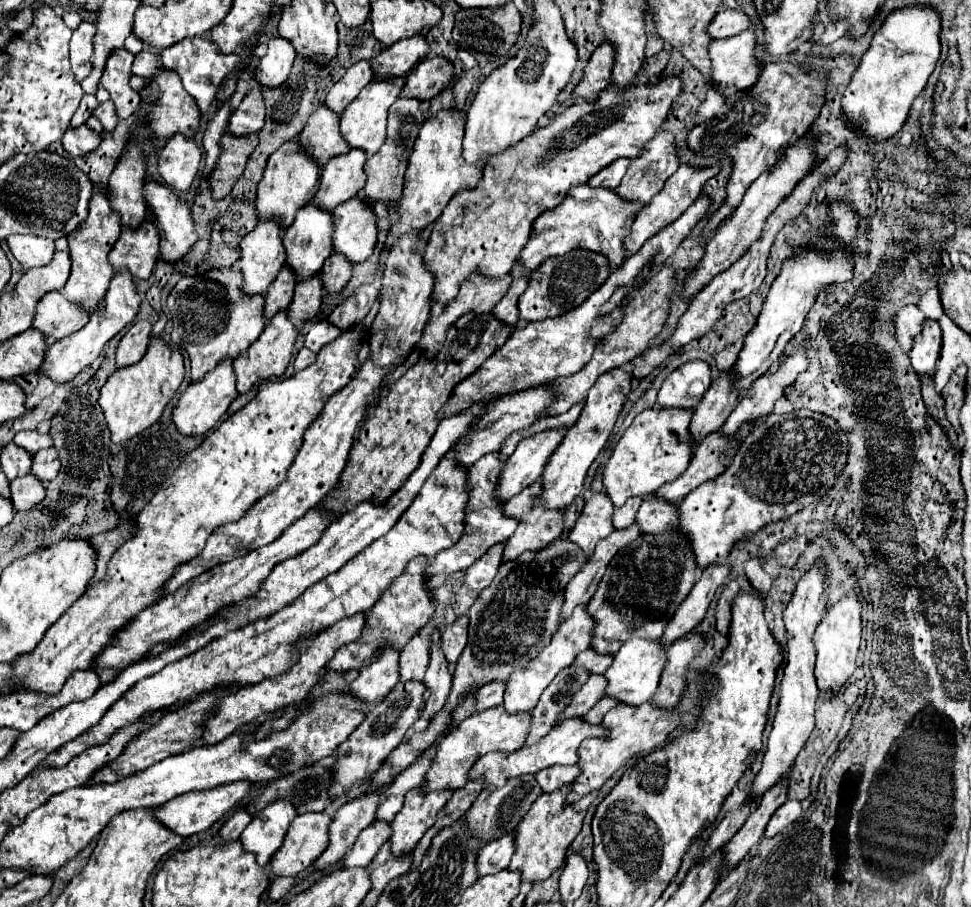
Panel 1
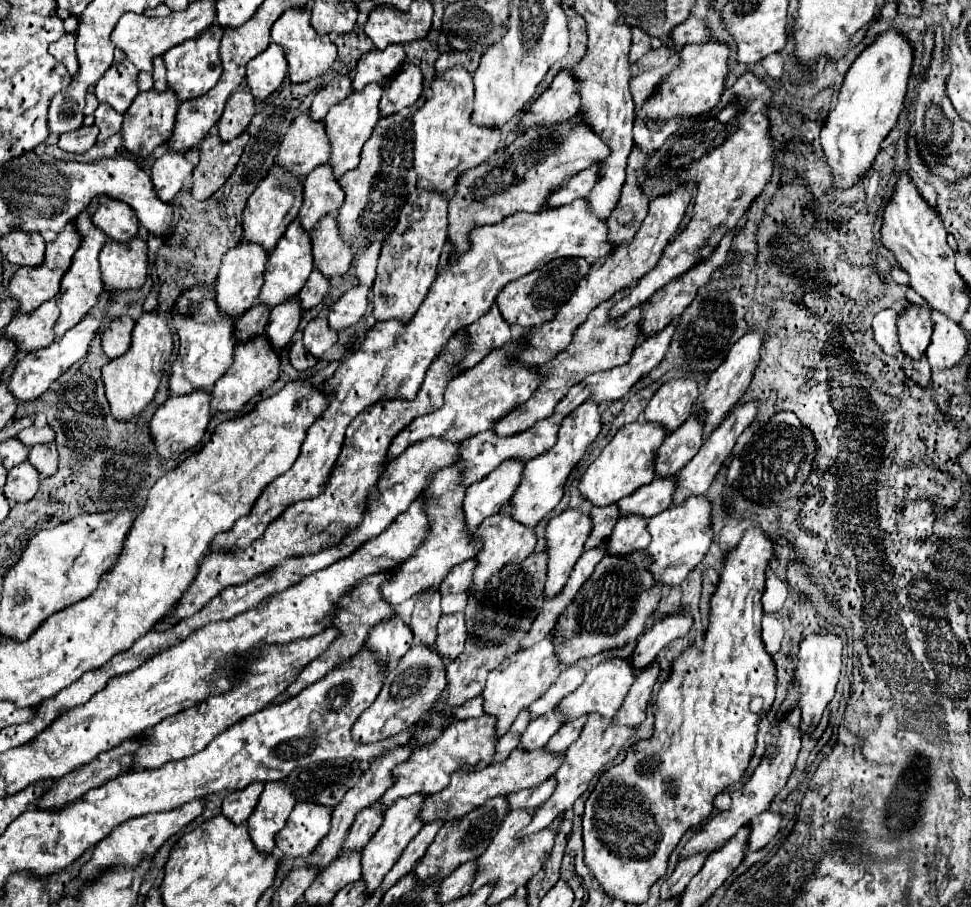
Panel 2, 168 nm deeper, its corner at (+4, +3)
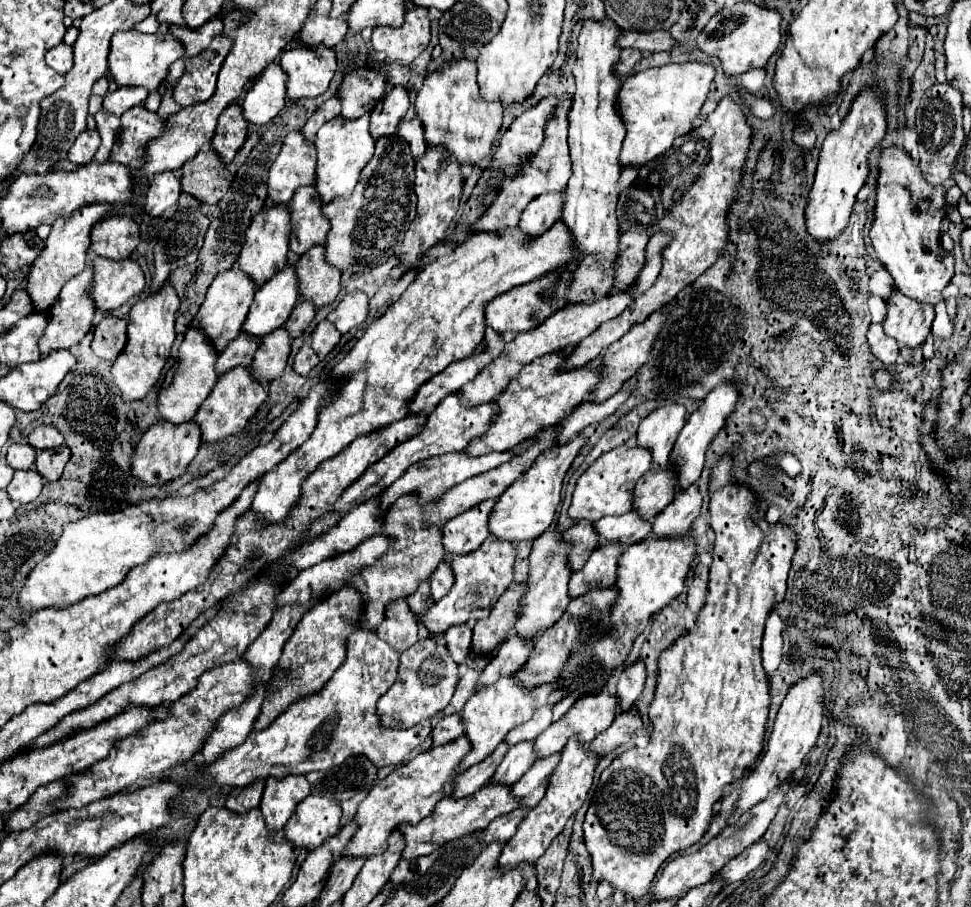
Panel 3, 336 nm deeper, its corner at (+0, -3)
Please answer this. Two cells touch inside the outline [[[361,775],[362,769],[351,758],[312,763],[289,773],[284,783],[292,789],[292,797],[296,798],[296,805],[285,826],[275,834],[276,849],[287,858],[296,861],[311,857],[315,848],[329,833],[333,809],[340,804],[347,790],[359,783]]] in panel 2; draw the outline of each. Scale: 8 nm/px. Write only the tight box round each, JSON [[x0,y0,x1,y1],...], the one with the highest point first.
[[284,760,362,809],[275,803,332,861]]

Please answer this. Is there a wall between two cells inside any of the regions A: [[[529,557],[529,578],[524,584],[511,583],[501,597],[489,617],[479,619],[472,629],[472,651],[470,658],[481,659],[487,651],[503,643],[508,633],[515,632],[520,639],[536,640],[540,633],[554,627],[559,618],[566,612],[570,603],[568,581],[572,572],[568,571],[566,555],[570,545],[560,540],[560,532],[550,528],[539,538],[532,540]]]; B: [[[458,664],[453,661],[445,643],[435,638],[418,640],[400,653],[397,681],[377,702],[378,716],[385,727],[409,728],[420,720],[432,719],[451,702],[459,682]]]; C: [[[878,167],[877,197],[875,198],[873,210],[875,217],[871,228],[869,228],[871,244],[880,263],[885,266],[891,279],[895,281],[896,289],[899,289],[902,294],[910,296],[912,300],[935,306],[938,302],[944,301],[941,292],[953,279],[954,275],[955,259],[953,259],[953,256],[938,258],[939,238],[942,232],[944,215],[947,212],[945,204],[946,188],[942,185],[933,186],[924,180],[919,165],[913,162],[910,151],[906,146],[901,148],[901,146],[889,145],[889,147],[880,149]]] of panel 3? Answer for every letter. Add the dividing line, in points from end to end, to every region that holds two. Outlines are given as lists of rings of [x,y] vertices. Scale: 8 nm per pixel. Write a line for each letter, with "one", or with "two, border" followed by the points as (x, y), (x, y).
A: two, border (525, 583), (525, 591), (518, 599), (519, 610), (515, 617), (514, 631)
B: one
C: one

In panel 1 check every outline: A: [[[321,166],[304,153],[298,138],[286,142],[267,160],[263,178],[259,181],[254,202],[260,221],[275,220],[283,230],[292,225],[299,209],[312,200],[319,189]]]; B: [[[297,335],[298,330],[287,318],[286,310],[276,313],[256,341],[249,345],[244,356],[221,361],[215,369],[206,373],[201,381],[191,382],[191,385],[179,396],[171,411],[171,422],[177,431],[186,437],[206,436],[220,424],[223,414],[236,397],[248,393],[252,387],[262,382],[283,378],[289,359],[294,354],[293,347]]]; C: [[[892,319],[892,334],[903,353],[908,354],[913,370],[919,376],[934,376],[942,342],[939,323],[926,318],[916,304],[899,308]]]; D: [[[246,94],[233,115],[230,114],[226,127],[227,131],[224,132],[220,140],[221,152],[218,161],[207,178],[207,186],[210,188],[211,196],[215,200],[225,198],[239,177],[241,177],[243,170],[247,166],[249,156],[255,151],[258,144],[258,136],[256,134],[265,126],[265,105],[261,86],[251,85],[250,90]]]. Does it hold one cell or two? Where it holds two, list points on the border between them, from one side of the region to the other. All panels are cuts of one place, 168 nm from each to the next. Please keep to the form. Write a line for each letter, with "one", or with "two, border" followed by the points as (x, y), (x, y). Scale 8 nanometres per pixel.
A: one
B: two, border (232, 360), (231, 365), (235, 377), (235, 388), (239, 394)
C: two, border (925, 317), (919, 332), (912, 339), (908, 354)
D: two, border (226, 131), (236, 136), (255, 134)

